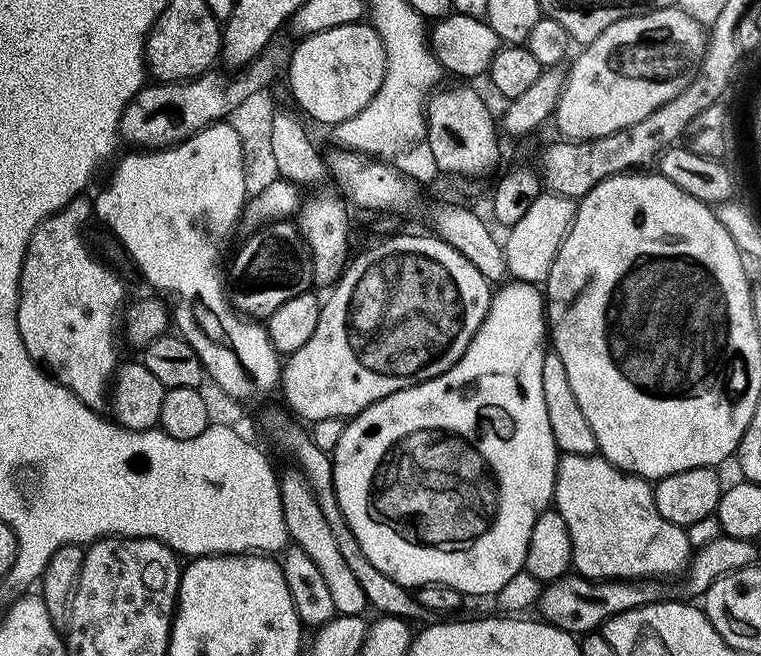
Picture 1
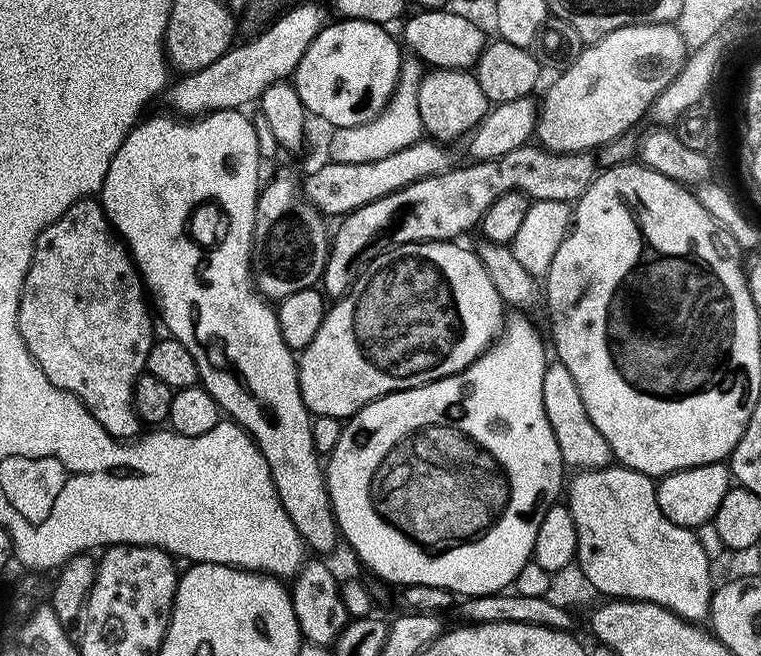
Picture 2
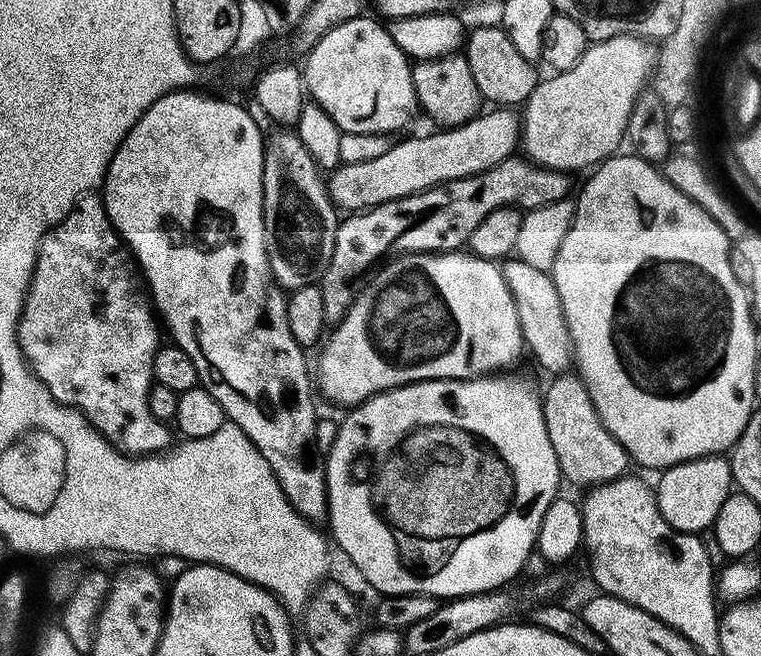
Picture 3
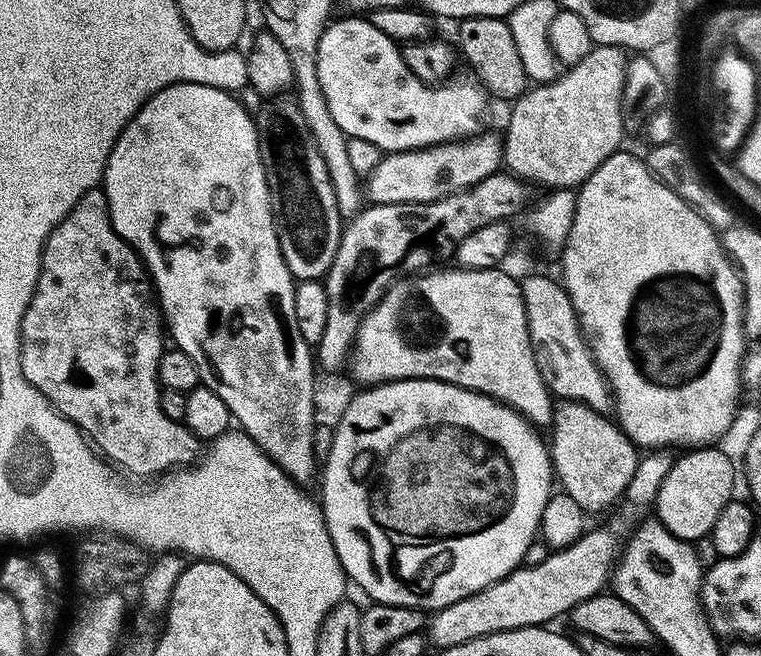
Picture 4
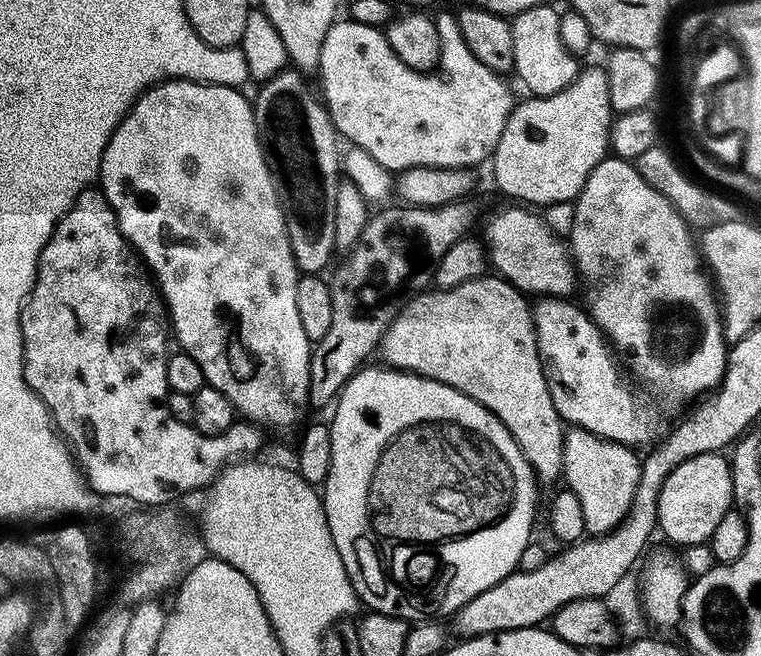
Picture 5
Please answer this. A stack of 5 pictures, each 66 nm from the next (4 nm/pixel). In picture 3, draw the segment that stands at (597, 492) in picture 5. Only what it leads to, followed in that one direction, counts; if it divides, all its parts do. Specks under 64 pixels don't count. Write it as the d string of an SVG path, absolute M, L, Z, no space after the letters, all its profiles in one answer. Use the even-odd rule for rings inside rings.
M560 374L542 392L546 434L558 458L560 475L572 484L595 486L617 480L629 471L628 451L606 430L588 393L588 386L577 375Z

